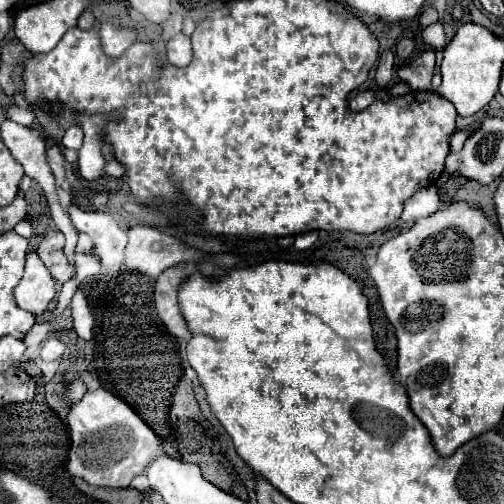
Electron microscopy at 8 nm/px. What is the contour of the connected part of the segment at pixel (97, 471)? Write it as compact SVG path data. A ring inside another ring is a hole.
M99 386L73 402L67 412L71 448L67 470L71 476L83 478L91 486L129 488L137 474L161 454L159 437L125 404L121 398Z

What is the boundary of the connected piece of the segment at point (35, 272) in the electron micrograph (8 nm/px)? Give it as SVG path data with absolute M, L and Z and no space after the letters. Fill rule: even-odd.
M29 252L27 264L25 264L25 274L23 274L19 286L15 288L17 304L31 314L41 314L47 310L47 306L55 298L55 294L57 294L55 278L43 266L39 256L35 252Z

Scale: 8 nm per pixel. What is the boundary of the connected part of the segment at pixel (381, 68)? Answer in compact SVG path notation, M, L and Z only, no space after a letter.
M383 52L381 54L381 60L379 60L379 66L377 66L377 74L375 74L375 80L377 80L379 88L387 88L389 82L393 80L393 62L395 62L395 56L391 52Z

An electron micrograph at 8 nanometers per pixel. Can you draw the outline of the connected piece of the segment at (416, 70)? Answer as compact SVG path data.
M423 52L419 58L415 58L411 64L403 64L397 70L397 78L405 84L409 84L413 90L431 90L431 78L435 68L435 54Z

